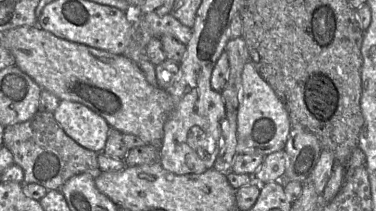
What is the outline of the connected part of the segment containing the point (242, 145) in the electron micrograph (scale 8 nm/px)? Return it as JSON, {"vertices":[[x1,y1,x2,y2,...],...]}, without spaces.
{"vertices":[[247,62,242,71,242,98,237,108,237,154,266,156,284,150,291,128,285,105,254,65]]}

